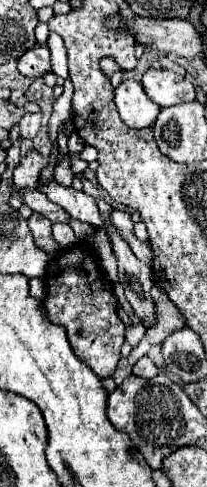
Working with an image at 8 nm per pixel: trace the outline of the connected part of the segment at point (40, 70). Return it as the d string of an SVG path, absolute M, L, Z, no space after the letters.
M35 44L31 50L27 50L19 60L17 60L17 70L23 76L29 78L39 78L45 72L51 72L51 60L49 60L49 48L47 44Z

